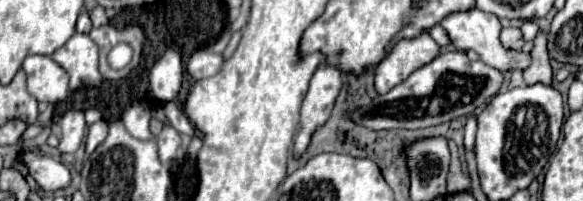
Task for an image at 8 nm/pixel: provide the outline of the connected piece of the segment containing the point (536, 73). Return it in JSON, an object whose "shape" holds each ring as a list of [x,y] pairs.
{"shape":[[[540,31],[538,37],[534,39],[534,49],[532,49],[532,63],[528,69],[524,69],[524,81],[526,85],[552,85],[552,67],[550,67],[550,57],[548,57],[548,47],[546,47],[546,33]]]}

